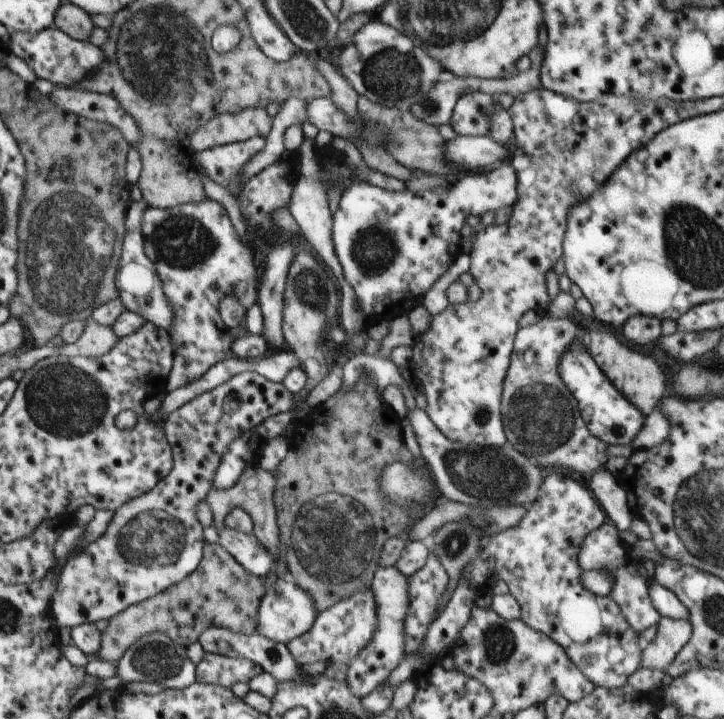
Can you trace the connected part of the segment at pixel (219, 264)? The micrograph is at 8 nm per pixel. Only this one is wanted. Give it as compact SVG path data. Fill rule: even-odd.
M206 197L197 203L186 203L159 209L147 206L141 218L141 231L160 277L164 294L173 310L169 328L175 346L172 374L167 381L168 391L178 390L200 377L206 376L215 365L228 358L233 338L219 311L222 300L233 295L246 309L258 303L258 286L261 273L254 263L254 252L242 242L227 209L218 201Z

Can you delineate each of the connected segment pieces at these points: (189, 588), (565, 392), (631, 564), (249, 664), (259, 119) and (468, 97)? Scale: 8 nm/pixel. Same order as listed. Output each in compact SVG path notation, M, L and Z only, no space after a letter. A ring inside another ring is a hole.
M206 542L204 560L188 578L181 583L168 587L165 591L143 600L141 603L126 608L120 614L108 621L108 626L101 633L101 647L98 657L102 660L116 664L122 655L144 634L148 632L164 632L178 646L187 648L189 644L196 643L204 632L202 626L220 627L235 633L251 635L258 630L258 616L261 600L267 588L262 584L258 575L244 568L222 545Z
M549 315L549 317L541 318L541 320L534 325L518 329L513 342L513 351L510 357L509 367L503 382L503 393L501 396L501 417L505 428L507 442L510 443L518 452L529 457L537 457L541 468L545 466L566 466L570 470L576 470L580 474L591 473L594 474L598 469L605 468L608 457L605 455L607 444L599 438L593 437L586 426L585 420L582 418L579 406L574 395L568 390L564 384L559 373L559 364L562 353L569 347L569 344L576 340L580 332L580 327L577 323L572 322L571 316L559 319L557 316Z
M603 522L601 527L586 535L578 551L578 564L583 572L602 571L611 575L613 585L608 596L618 604L622 616L638 633L658 623L661 617L661 614L654 608L649 595L651 580L647 580L639 571L642 563L642 558L632 550L632 546L627 546L620 540L619 530L614 523Z
M204 653L202 662L196 665L199 683L218 685L230 689L236 683L249 683L263 668L248 659Z
M250 107L237 113L220 114L197 128L189 148L197 153L254 137L266 138L272 125L273 119L267 109Z
M472 91L463 94L453 107L449 125L457 135L489 136L493 115L497 112L495 96Z

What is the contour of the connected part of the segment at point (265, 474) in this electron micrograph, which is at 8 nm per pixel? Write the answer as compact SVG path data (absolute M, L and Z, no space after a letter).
M260 466L246 467L242 471L238 480L227 489L212 489L211 493L208 494L206 501L210 505L213 512L213 517L215 518L215 526L217 530L225 524L225 518L232 512L232 509L239 508L245 510L251 517L254 528L252 530L253 535L257 537L265 549L270 553L270 556L274 560L275 566L277 566L276 561L282 554L283 550L281 548L281 540L279 538L279 526L277 524L277 510L274 508L273 496L274 496L274 484L277 483L276 477L271 471L267 471Z

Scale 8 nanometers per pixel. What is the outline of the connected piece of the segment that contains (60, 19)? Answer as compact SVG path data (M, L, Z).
M64 2L64 5L58 10L53 26L62 29L62 32L77 41L88 41L88 36L94 28L90 16L84 12L84 9L68 2Z

